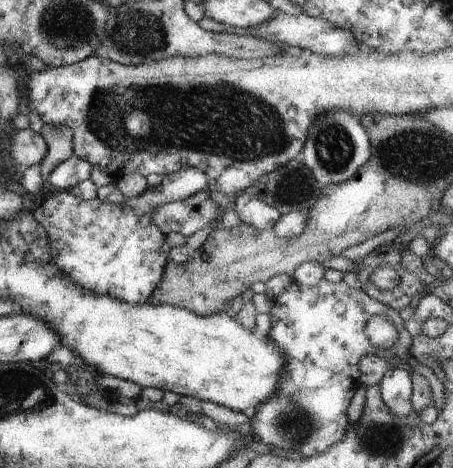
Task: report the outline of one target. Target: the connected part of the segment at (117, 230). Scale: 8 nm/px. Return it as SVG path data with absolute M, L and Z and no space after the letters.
M181 168L177 173L173 172L163 177L161 183L156 186L148 187L150 190L146 190L140 196L126 198L125 202L121 203L108 203L99 200L99 198L93 198L90 200L84 200L76 195L73 195L70 190L55 190L49 194L45 199L32 209L33 217L41 226L47 230L48 236L50 237L50 244L52 245L52 262L59 268L64 274L68 275L68 278L85 289L93 290L96 294L108 295L115 299L120 299L121 302L129 302L132 304L142 304L148 301L155 286L161 281L165 266L170 260L169 251L172 248L166 240L166 233L159 229L159 226L153 221L152 214L154 211L162 205L168 204L169 202L176 202L177 200L187 199L191 195L196 194L198 191L207 190L208 179L207 176L198 169L195 168Z

